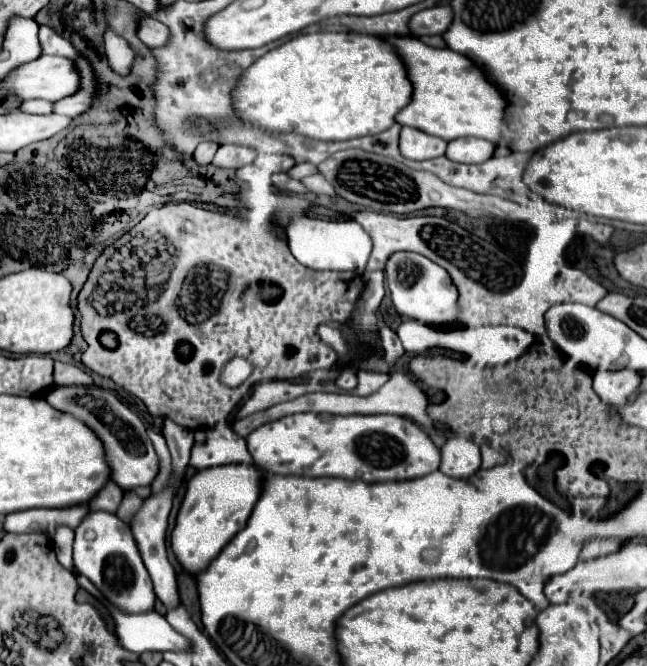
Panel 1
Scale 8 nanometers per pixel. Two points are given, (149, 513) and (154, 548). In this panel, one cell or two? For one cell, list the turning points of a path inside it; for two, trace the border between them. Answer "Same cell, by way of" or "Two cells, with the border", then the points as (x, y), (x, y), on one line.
Same cell, by way of (150, 530)

